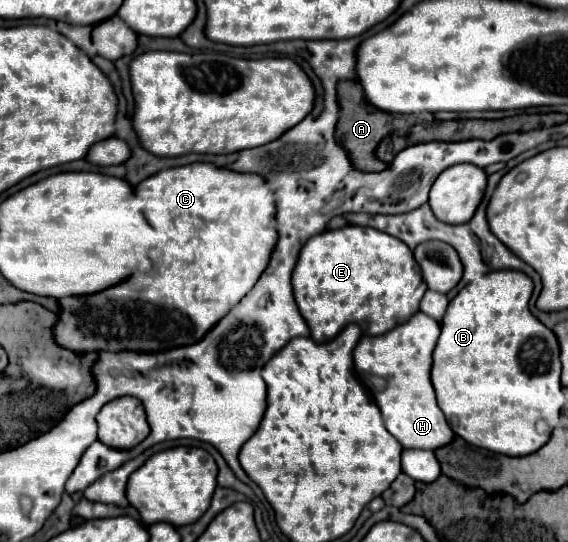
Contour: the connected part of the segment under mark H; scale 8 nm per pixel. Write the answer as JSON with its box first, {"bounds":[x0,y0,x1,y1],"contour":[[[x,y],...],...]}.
{"bounds":[353,312,455,450],"contour":[[[417,312],[405,324],[385,332],[385,336],[363,336],[353,350],[355,368],[359,374],[383,378],[383,390],[375,392],[373,396],[383,414],[385,428],[399,440],[403,448],[437,450],[455,438],[445,414],[437,406],[435,390],[431,386],[431,354],[437,338],[439,324],[423,312]]]}

